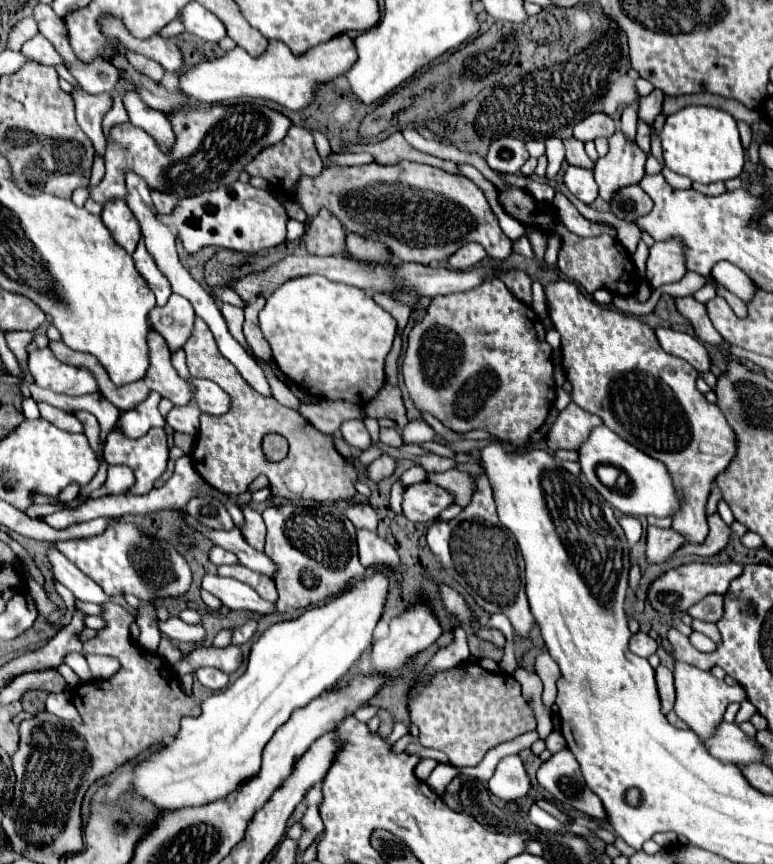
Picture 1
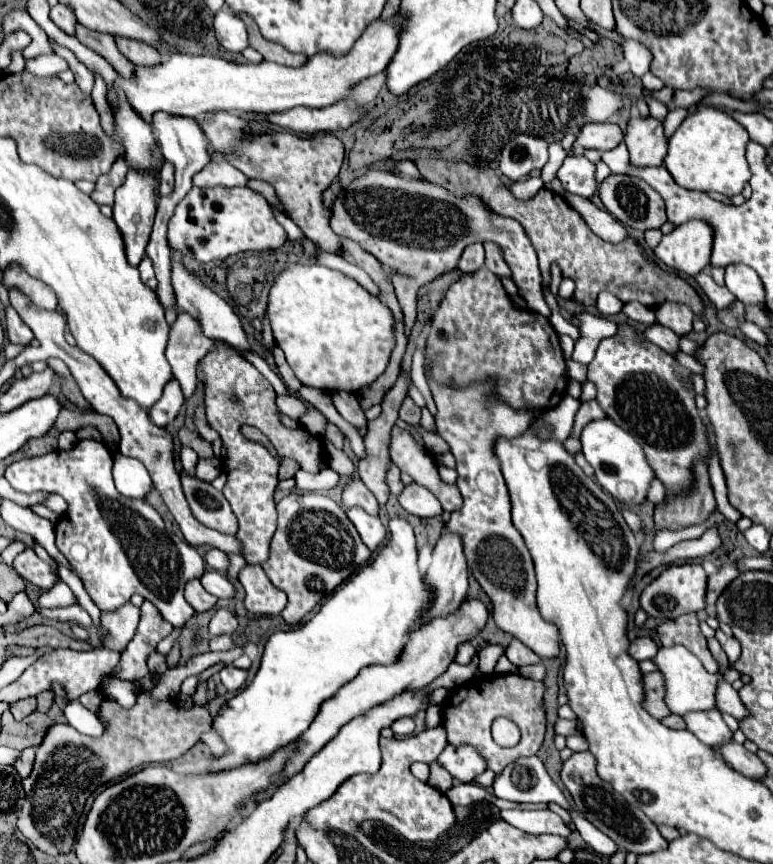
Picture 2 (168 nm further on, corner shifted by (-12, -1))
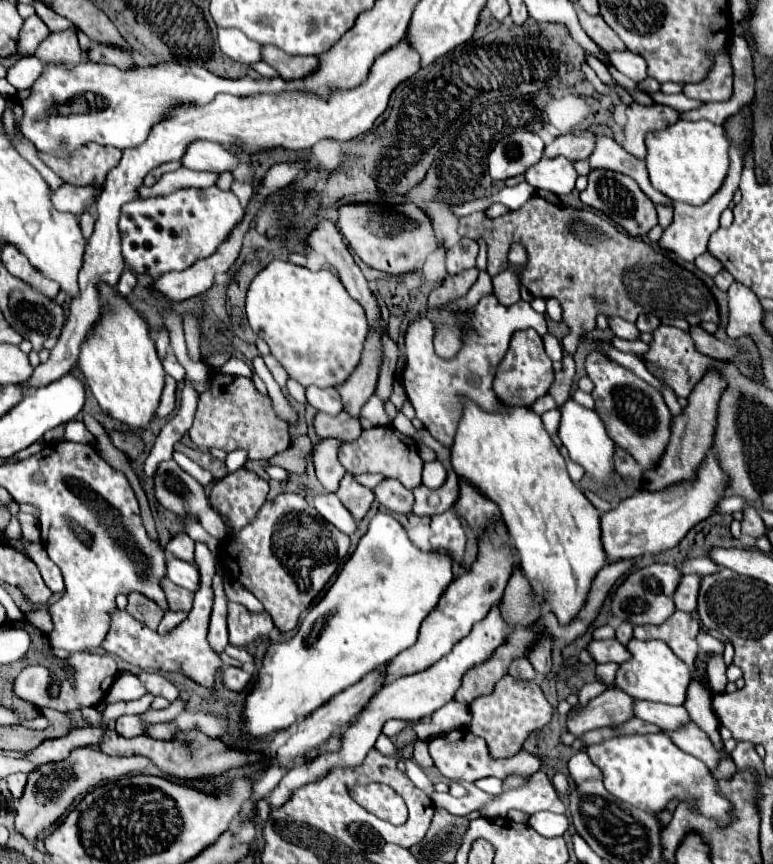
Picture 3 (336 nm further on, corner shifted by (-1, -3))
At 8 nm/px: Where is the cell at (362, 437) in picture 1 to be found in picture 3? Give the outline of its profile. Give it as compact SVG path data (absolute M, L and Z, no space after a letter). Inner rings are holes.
M310 386L306 388L306 398L310 406L314 406L318 412L326 412L330 416L338 416L342 412L342 400L336 388Z

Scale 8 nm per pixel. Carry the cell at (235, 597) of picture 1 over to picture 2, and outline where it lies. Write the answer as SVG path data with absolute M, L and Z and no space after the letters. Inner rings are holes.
M205 570L205 572L201 574L199 582L201 582L201 586L203 586L209 594L213 594L213 596L217 596L217 598L229 600L229 598L233 598L233 594L235 594L235 588L233 588L233 584L227 580L227 576L219 574L217 570L209 570L209 572Z

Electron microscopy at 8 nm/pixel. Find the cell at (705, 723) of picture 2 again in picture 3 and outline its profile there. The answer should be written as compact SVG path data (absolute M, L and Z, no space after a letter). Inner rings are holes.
M636 700L634 706L636 718L642 718L646 722L652 722L660 726L662 730L680 730L682 726L688 726L690 714L684 710L684 706L668 706L668 704L658 704L658 702L646 702L646 700Z

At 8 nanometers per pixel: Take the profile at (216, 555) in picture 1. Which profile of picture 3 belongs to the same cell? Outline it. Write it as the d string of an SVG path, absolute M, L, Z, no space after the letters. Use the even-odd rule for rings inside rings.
M178 534L178 536L174 536L174 538L168 542L166 550L168 550L170 554L174 554L176 558L194 564L194 540L192 540L188 534Z

